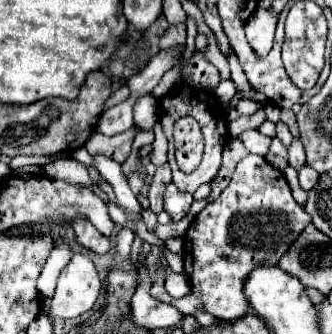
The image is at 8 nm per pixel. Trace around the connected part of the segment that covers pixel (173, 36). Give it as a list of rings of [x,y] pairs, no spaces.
[[[185,22],[175,24],[175,26],[169,26],[167,32],[161,36],[159,48],[169,48],[169,46],[175,46],[175,44],[185,44],[183,32],[185,32]]]

